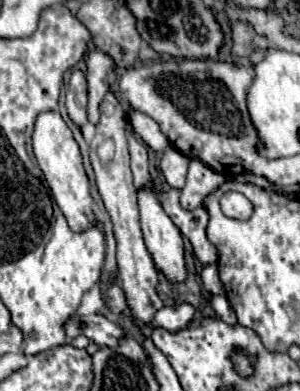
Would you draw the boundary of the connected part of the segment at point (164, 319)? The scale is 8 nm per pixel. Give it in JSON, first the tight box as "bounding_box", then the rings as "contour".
{"bounding_box":[153,303,195,331],"contour":[[[179,303],[173,307],[163,307],[155,313],[153,321],[157,327],[163,327],[167,331],[179,331],[183,327],[187,327],[187,323],[191,321],[195,313],[195,307],[191,303]]]}

